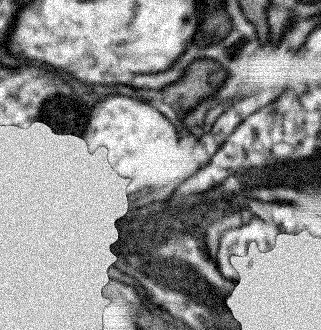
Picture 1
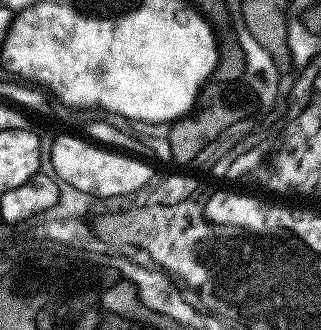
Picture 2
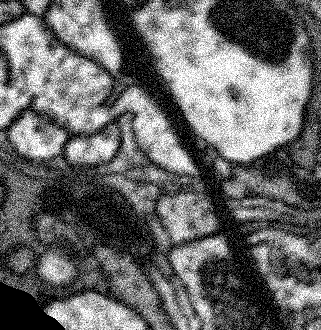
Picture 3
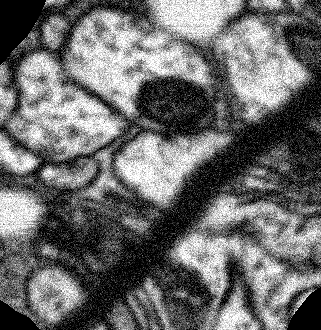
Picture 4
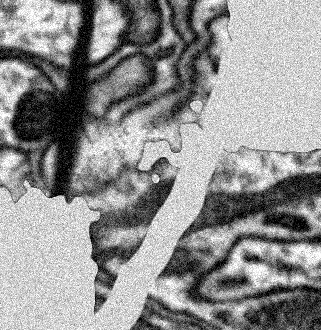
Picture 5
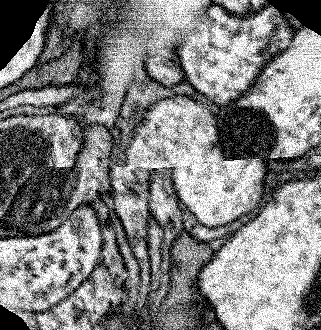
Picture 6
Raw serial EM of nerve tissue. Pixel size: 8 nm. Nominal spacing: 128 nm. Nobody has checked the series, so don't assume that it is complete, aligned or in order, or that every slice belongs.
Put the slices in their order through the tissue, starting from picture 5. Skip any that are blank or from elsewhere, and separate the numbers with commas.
5, 1, 2, 6, 3, 4

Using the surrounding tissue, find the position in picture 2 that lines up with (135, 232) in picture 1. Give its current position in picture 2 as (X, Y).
(132, 220)

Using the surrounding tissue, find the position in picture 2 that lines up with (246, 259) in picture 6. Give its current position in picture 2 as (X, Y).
(164, 99)

